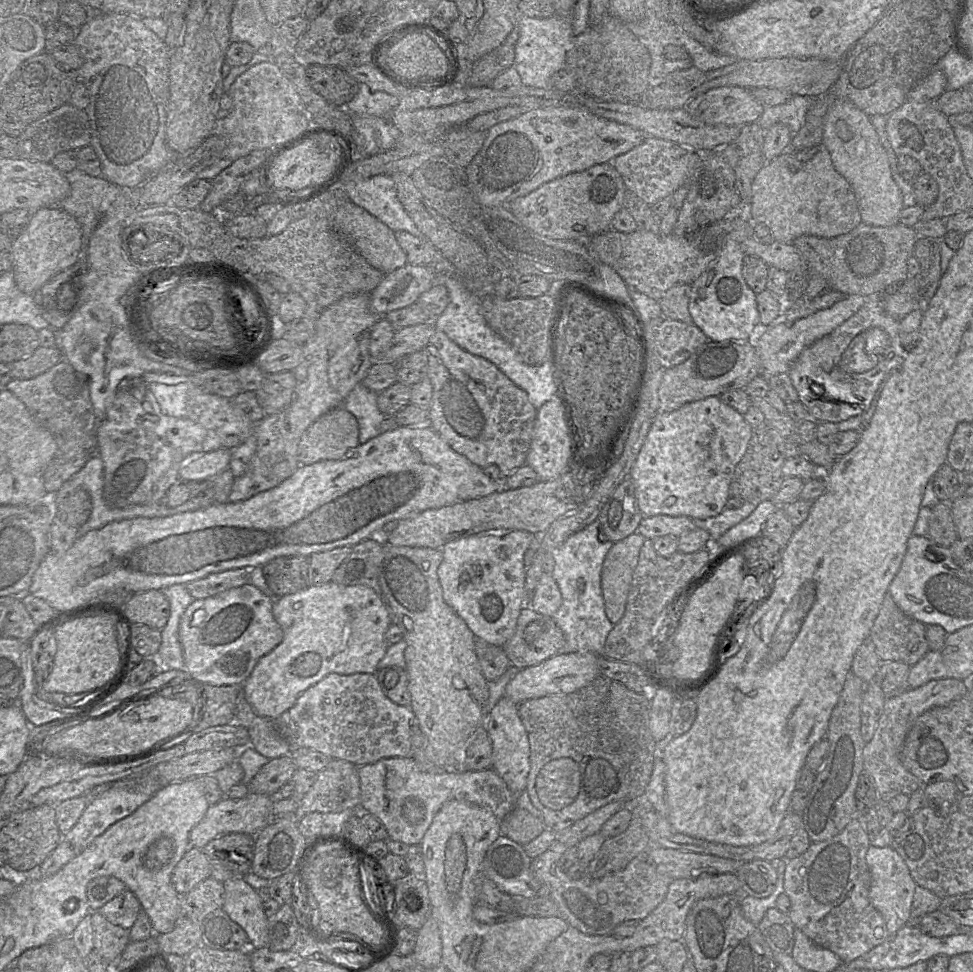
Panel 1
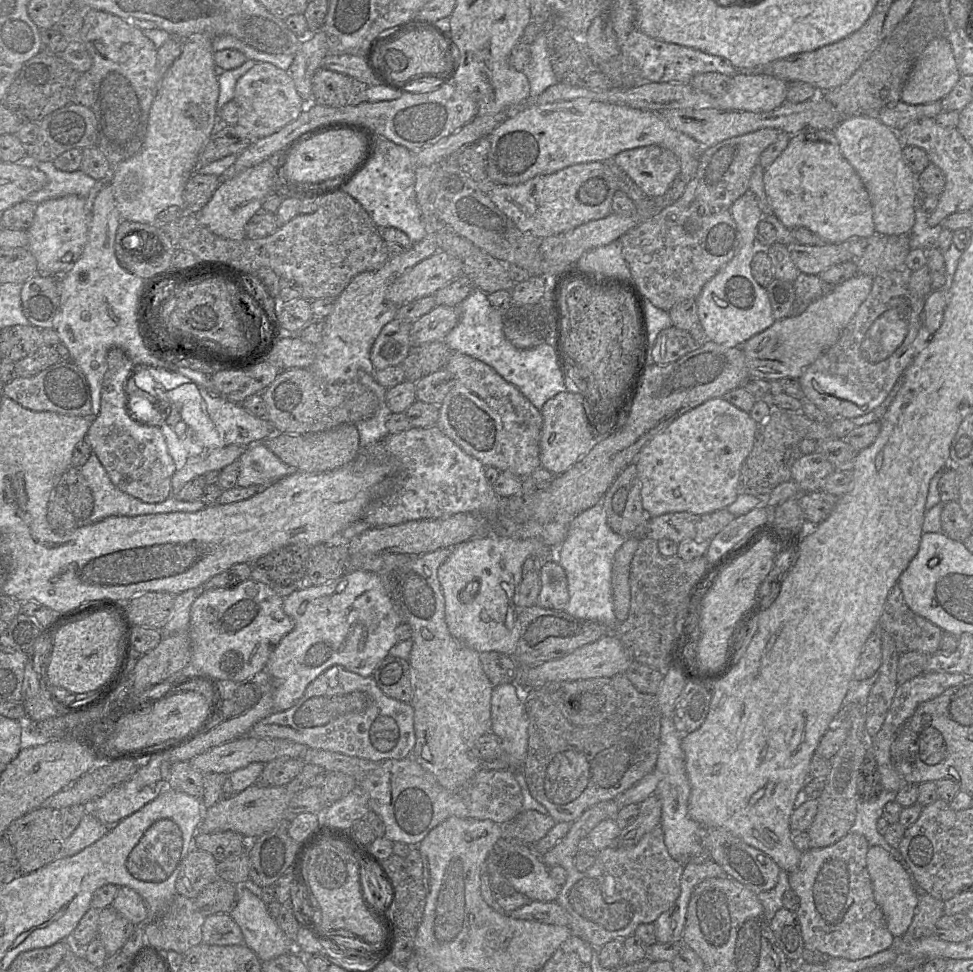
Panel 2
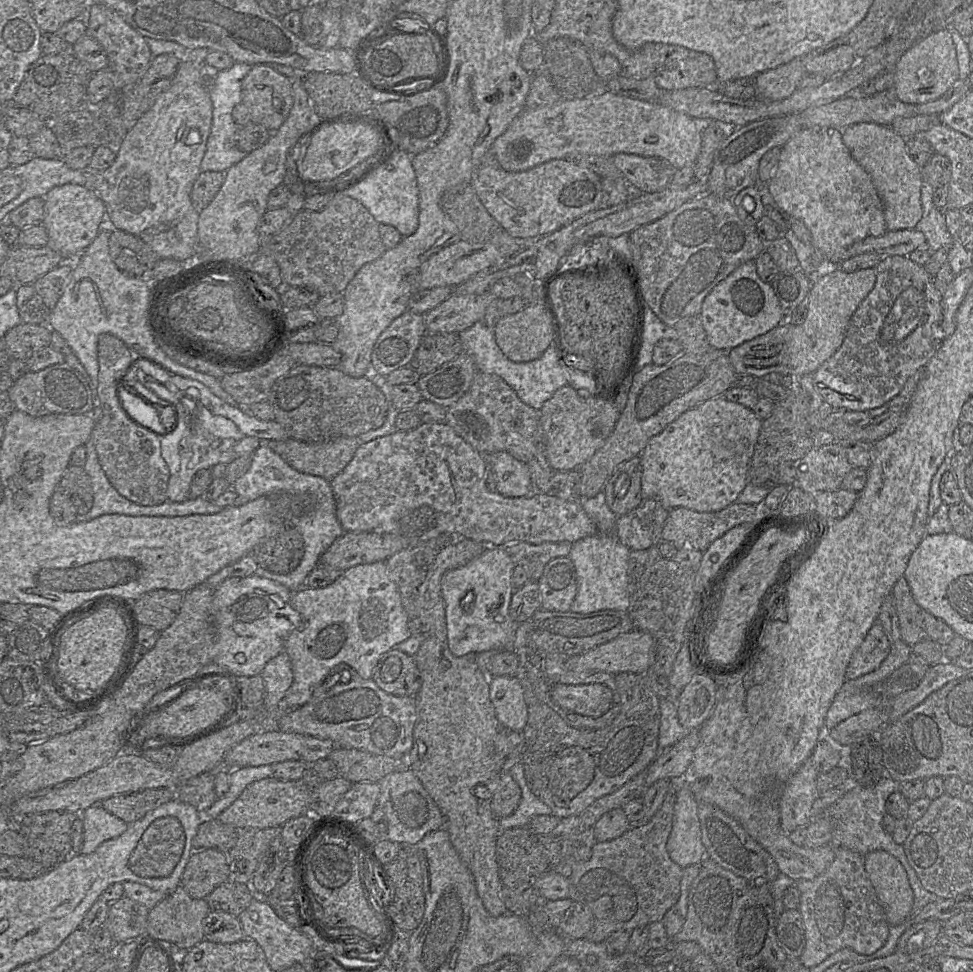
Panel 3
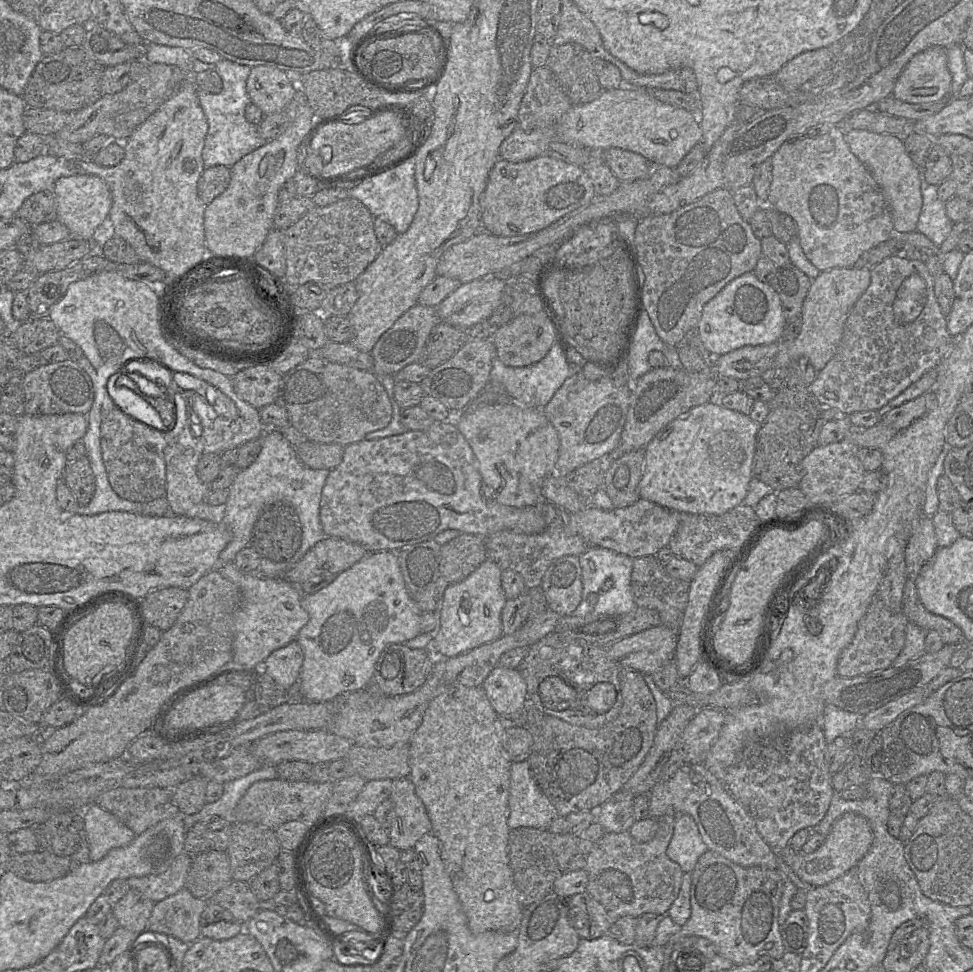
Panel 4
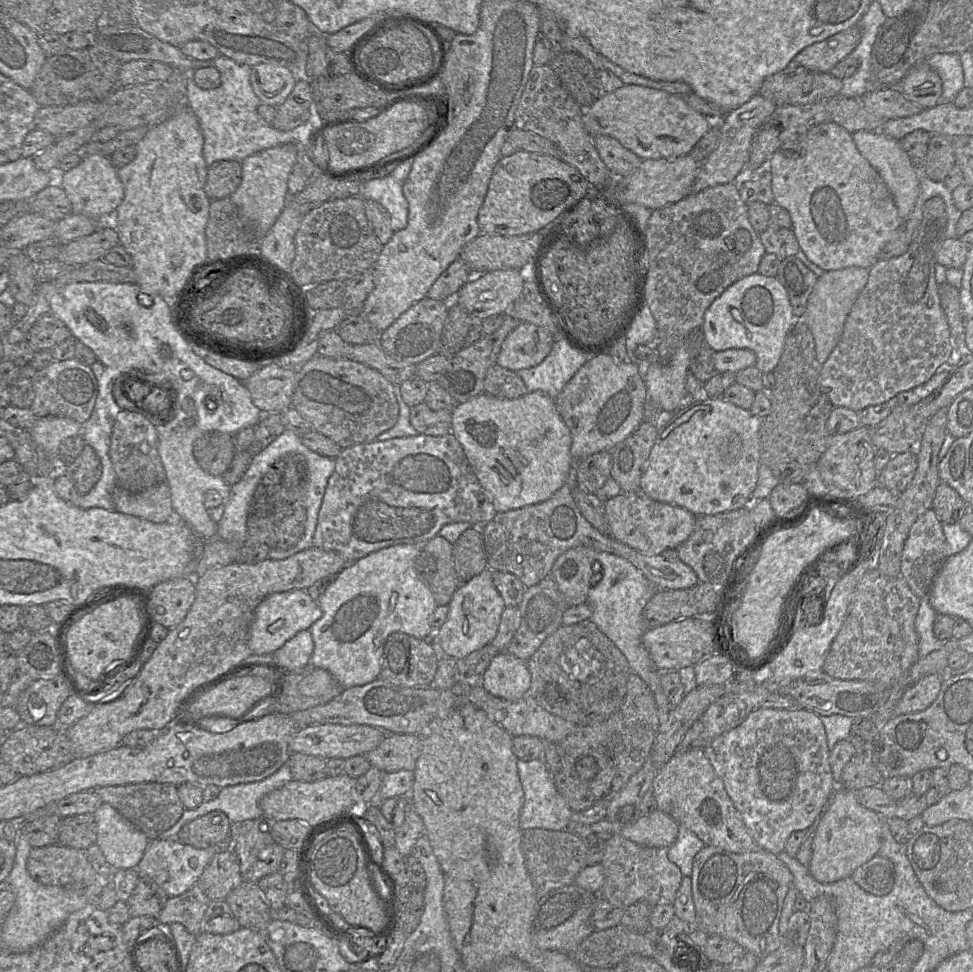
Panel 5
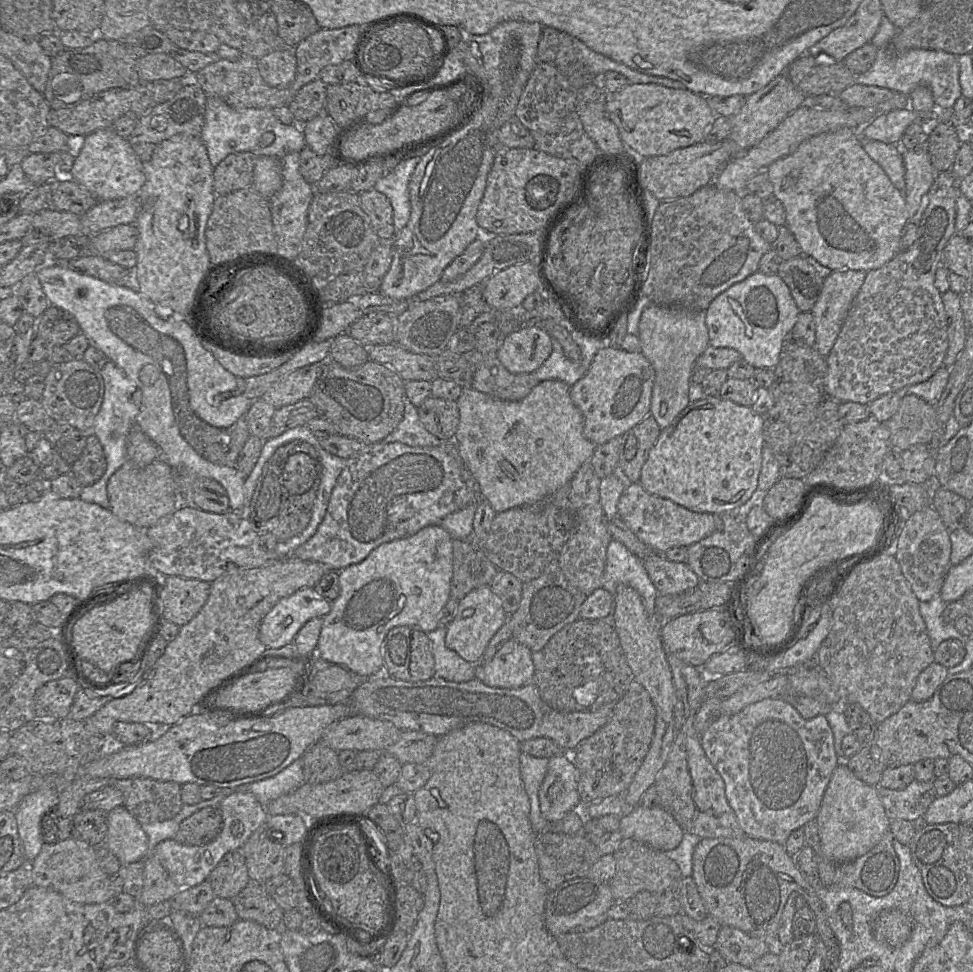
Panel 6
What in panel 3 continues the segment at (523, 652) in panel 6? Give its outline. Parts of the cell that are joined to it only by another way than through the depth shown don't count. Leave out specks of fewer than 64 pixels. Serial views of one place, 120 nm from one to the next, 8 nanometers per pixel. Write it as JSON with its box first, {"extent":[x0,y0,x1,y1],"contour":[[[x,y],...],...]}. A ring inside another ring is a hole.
{"extent":[489,677,528,732],"contour":[[[489,677],[489,688],[490,700],[500,726],[522,732],[528,719],[528,706],[517,677]]]}

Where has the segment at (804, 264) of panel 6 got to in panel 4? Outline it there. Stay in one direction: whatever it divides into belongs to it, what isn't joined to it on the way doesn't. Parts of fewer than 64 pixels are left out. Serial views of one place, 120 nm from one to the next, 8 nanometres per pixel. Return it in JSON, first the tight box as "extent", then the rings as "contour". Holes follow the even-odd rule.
{"extent":[770,262,814,319],"contour":[[[791,262],[778,267],[770,285],[779,295],[786,319],[792,319],[801,314],[812,280],[814,279]]]}

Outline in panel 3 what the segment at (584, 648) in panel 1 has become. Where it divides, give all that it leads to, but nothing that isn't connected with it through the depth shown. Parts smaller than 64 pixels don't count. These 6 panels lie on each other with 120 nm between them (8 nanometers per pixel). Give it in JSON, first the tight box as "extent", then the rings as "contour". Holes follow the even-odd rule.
{"extent":[568,491,631,614],"contour":[[[603,491],[594,497],[581,499],[581,504],[595,523],[597,532],[572,543],[568,557],[575,566],[578,591],[570,610],[581,614],[599,610],[627,611],[627,566],[631,550],[622,544],[616,535],[617,516],[606,504]]]}

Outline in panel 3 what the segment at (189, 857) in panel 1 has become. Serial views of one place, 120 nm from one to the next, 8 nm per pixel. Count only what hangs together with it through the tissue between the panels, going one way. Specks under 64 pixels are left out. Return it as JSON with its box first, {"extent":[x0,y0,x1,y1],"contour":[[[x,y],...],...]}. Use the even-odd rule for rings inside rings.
{"extent":[181,850,228,899],"contour":[[[195,850],[181,877],[181,886],[194,899],[206,897],[228,880],[228,855],[220,850]]]}

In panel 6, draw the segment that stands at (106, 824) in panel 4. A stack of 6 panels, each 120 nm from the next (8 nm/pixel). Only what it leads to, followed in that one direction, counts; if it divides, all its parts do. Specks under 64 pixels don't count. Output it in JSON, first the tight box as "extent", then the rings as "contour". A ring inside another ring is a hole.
{"extent":[103,807,148,865],"contour":[[[124,807],[108,812],[108,831],[103,843],[122,865],[143,861],[148,855],[148,837],[141,824]]]}

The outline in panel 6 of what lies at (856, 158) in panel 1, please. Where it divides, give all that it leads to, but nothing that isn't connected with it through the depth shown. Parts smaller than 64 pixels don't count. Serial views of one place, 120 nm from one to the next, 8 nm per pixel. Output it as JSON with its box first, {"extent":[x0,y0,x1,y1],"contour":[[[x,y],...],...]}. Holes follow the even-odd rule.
{"extent":[861,138,905,196],"contour":[[[861,138],[866,153],[884,170],[892,184],[905,196],[905,167],[899,145]]]}

